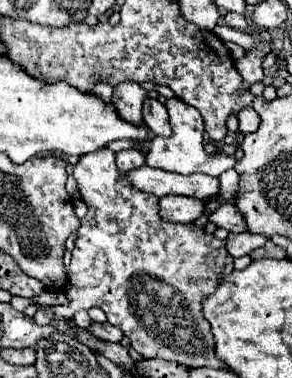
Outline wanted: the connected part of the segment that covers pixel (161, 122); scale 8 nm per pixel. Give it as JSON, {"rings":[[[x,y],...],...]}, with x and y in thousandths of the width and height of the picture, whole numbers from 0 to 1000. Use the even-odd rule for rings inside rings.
{"rings":[[[500,265],[486,286],[493,323],[534,360],[575,360],[582,354],[582,328],[575,328],[575,296],[568,280],[541,265]]]}

